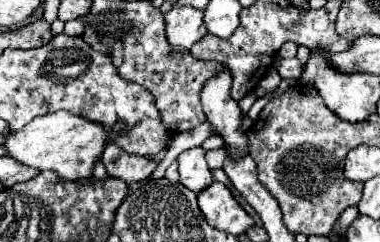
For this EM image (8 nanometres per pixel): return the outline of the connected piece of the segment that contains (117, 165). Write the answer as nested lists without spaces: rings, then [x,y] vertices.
[[[109,144],[103,150],[101,160],[105,162],[107,174],[121,178],[125,184],[135,184],[135,182],[149,178],[157,166],[155,160],[127,154],[123,148],[119,148],[115,144]]]

